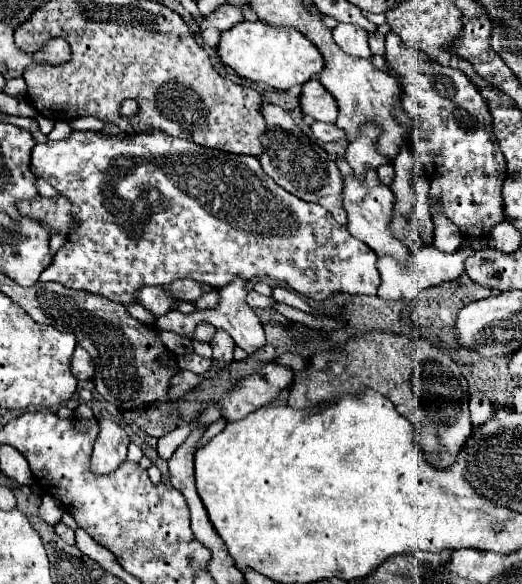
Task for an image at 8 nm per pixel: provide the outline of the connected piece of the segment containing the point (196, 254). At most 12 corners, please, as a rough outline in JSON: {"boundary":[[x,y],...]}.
{"boundary":[[36,144],[78,228],[40,280],[374,296],[376,252],[256,156]]}

